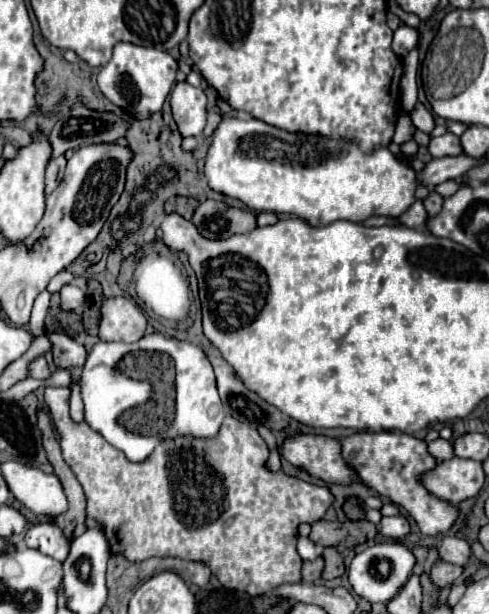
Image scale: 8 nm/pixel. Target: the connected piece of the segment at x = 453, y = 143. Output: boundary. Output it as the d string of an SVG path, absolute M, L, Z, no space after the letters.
M445 133L441 137L433 137L429 143L429 153L431 157L455 157L463 155L463 147L457 135Z

